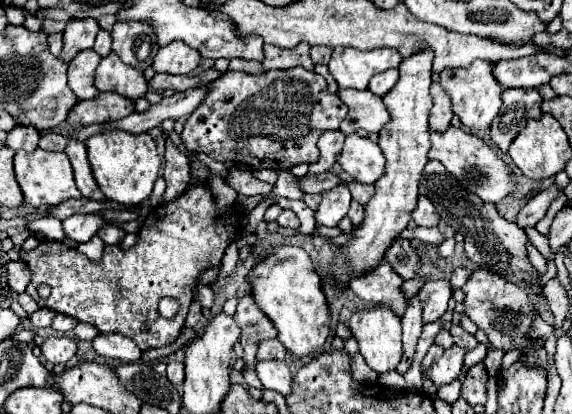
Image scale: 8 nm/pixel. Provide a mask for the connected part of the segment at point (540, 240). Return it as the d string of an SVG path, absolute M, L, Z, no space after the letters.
M534 226L532 228L524 228L524 232L526 232L526 236L530 238L530 242L544 254L544 258L548 258L548 260L554 260L556 258L556 254L550 250L550 246L548 246L548 238L544 238Z

